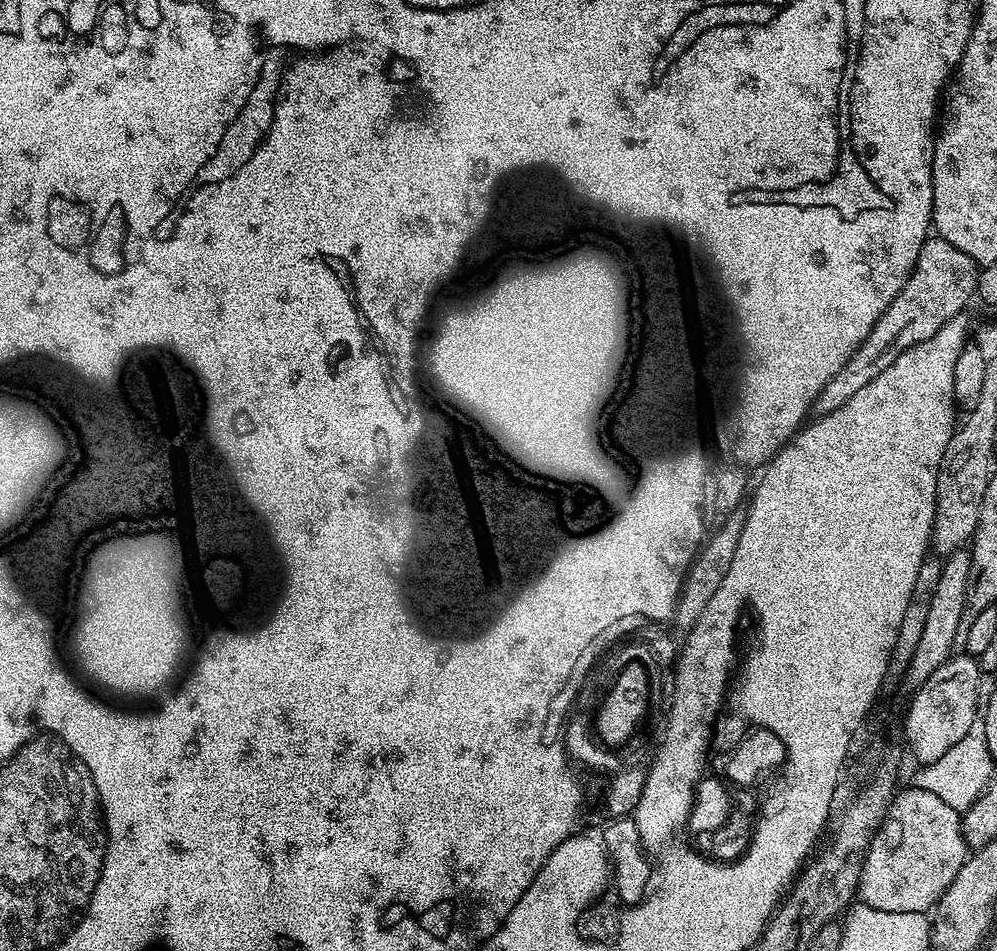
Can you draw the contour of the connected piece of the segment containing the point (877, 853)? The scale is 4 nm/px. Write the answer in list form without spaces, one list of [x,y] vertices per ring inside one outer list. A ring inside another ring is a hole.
[[[909,786],[905,792],[897,791],[864,853],[864,862],[860,865],[859,899],[869,908],[887,912],[927,913],[950,886],[950,882],[954,882],[958,870],[962,870],[964,861],[970,855],[970,849],[964,842],[964,831],[960,828],[961,819],[961,813],[946,806],[946,802],[942,802],[938,794],[930,794],[930,790]]]

